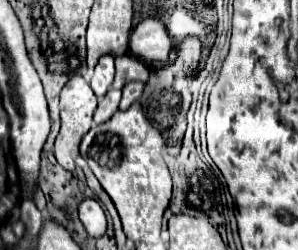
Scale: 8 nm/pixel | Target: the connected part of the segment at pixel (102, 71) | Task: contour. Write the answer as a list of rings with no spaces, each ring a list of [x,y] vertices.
[[[100,57],[96,69],[94,69],[94,77],[90,81],[92,91],[96,93],[96,97],[104,97],[104,93],[110,89],[114,81],[114,57]]]

